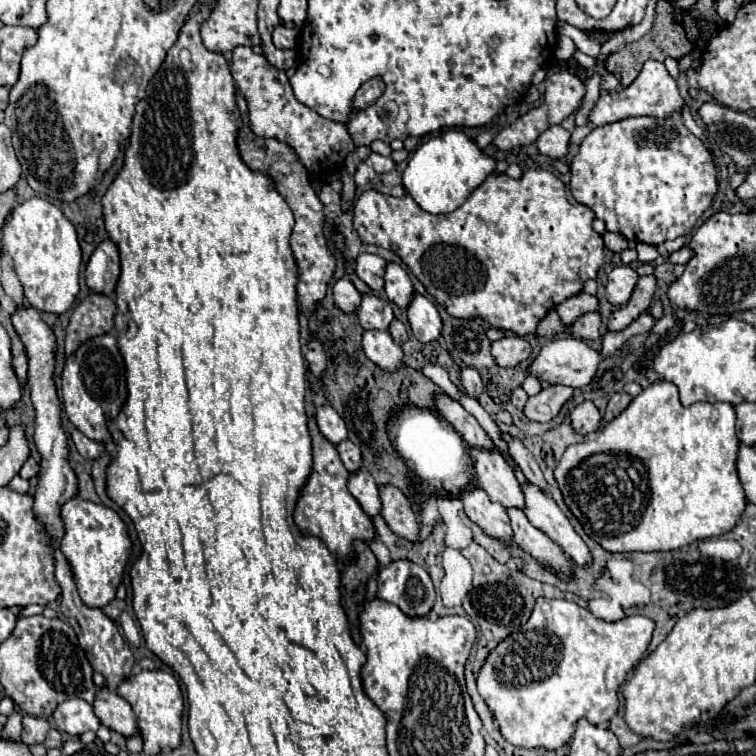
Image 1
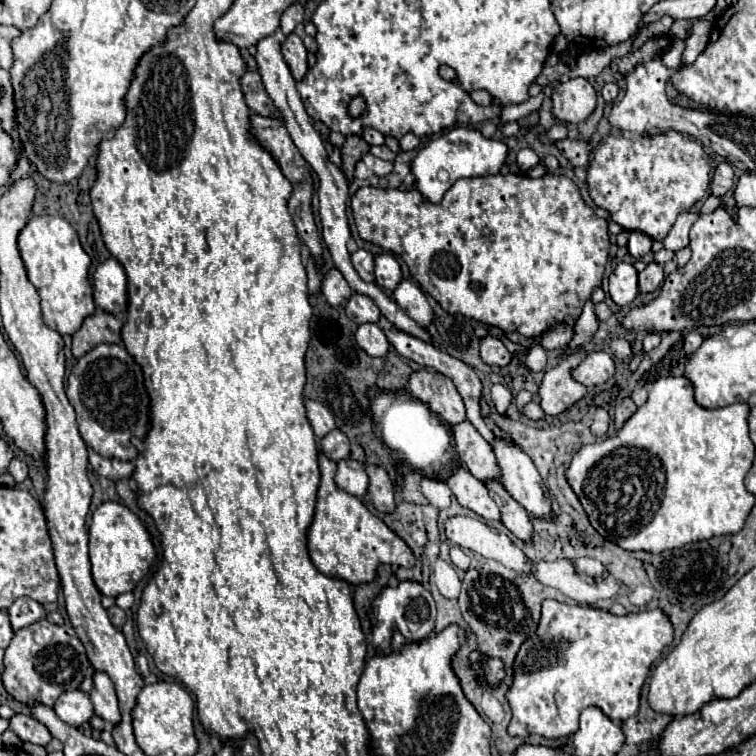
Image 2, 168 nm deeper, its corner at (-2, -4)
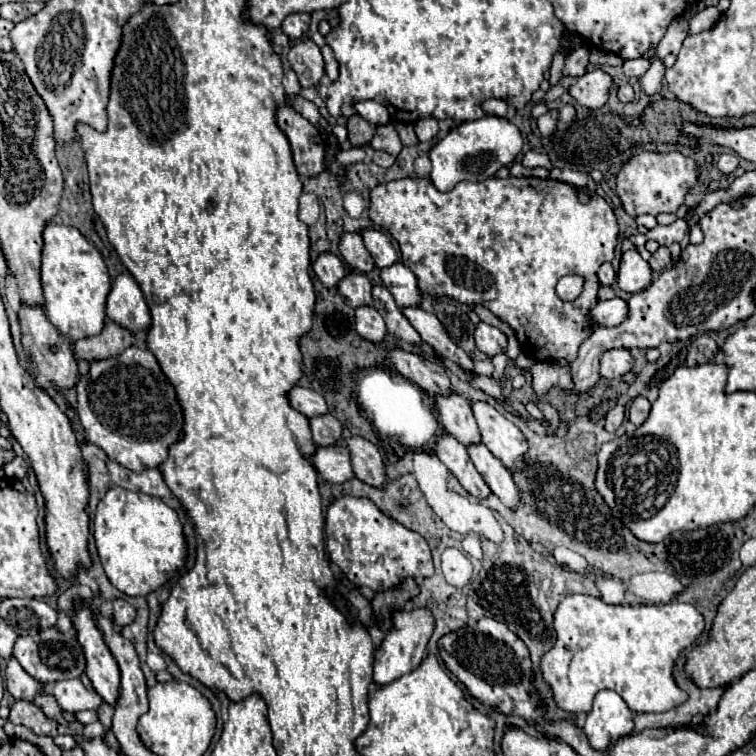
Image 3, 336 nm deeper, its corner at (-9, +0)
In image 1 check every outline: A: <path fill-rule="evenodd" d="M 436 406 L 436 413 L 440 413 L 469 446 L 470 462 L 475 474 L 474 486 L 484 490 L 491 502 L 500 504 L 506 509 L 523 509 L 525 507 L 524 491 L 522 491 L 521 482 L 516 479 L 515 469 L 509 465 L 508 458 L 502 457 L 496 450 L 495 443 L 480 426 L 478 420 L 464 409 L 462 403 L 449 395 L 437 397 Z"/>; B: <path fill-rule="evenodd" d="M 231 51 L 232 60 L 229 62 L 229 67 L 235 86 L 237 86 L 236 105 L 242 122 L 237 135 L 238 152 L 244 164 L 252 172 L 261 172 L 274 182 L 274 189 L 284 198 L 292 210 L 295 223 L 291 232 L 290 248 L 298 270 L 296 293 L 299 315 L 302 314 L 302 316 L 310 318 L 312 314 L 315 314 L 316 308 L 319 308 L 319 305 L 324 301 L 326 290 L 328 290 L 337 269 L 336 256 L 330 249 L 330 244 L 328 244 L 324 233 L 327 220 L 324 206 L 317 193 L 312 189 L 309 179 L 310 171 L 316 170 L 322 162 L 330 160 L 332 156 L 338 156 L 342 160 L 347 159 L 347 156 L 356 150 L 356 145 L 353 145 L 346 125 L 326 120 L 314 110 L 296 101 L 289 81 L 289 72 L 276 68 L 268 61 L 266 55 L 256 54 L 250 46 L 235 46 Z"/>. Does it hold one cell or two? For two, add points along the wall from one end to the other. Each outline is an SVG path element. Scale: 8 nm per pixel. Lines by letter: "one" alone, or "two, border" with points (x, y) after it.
A: two, border (469, 447), (485, 451), (496, 450)
B: two, border (237, 90), (247, 105), (249, 128), (257, 136), (274, 137), (283, 141), (309, 172)

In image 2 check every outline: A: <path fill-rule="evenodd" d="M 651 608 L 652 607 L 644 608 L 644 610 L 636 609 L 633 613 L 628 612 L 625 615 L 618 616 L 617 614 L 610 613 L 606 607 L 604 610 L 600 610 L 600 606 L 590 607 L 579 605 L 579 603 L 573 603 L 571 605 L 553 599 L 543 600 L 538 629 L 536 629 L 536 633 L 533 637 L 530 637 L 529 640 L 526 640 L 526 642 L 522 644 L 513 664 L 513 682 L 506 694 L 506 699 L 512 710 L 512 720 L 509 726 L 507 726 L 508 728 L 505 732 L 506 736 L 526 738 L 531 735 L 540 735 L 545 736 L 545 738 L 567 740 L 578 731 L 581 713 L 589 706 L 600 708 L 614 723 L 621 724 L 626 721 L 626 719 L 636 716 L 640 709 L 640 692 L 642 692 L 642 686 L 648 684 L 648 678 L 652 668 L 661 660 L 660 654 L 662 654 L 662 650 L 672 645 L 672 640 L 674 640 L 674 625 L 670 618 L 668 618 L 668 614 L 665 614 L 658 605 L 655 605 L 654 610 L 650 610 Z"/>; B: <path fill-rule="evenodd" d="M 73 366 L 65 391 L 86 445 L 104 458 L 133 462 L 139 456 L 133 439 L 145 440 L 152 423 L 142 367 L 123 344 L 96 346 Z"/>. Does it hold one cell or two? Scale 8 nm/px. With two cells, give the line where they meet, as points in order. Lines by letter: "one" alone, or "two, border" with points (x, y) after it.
A: one
B: one

